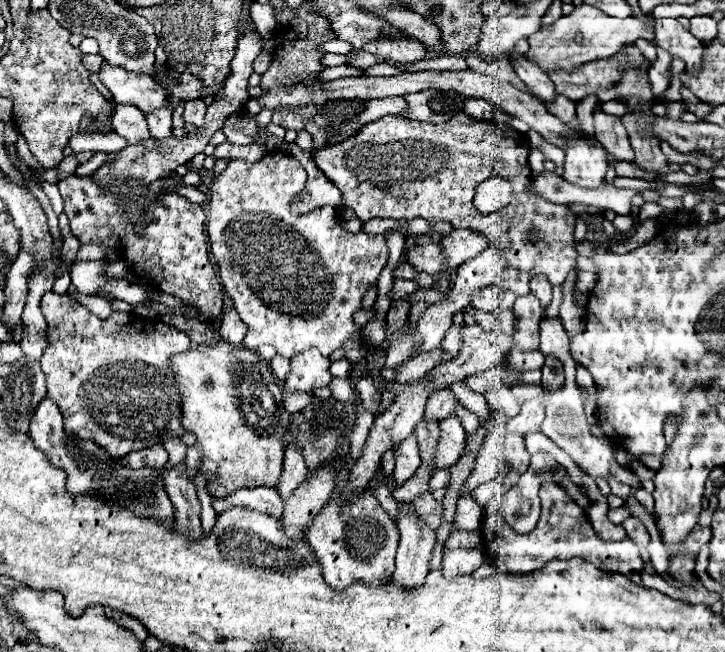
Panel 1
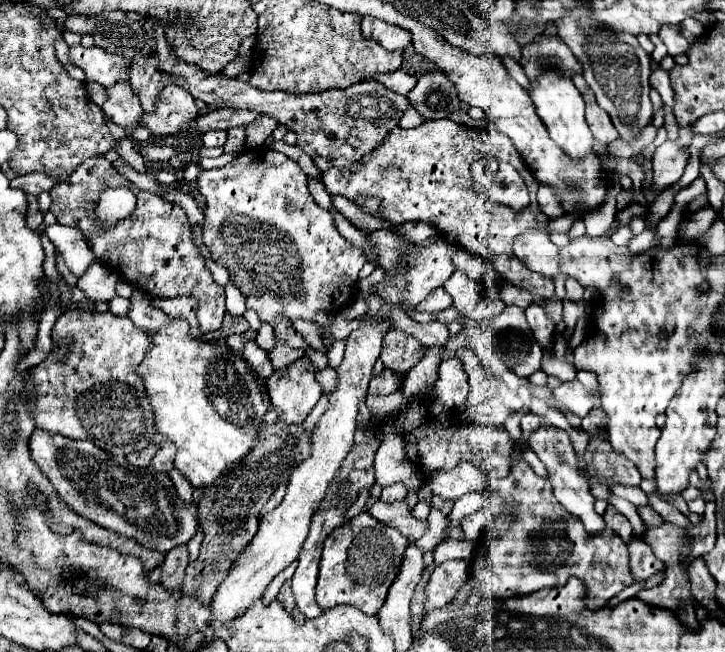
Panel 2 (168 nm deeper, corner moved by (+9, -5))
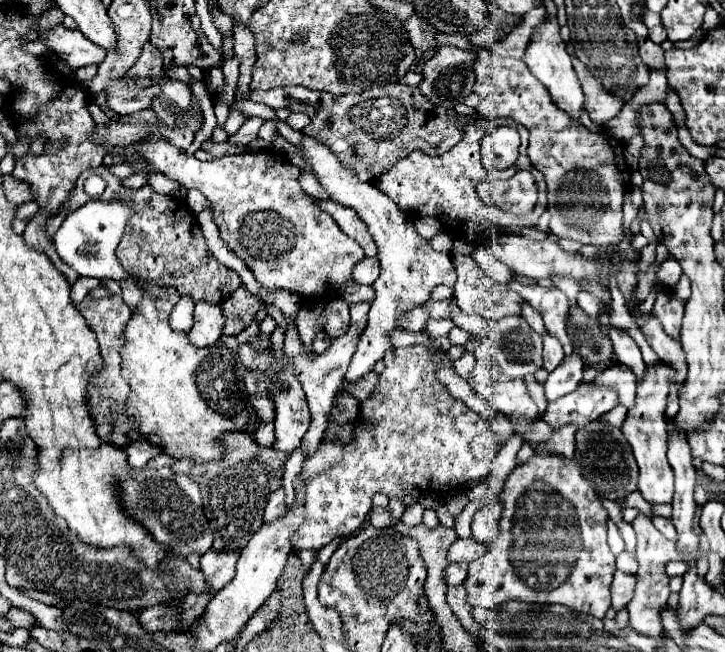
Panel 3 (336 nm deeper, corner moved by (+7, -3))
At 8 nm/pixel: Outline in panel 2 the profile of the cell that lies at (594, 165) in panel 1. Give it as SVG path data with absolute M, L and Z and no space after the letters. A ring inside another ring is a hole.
M541 73L537 81L533 81L531 99L535 103L535 111L541 117L543 125L549 131L549 137L561 147L561 151L571 157L575 163L585 159L587 155L597 155L593 149L593 135L585 123L585 103L579 91L575 89L571 79L559 77L559 73Z

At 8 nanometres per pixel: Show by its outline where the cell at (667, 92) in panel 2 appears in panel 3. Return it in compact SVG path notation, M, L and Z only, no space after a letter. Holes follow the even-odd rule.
M637 37L637 43L639 43L639 55L647 65L655 69L661 69L665 65L663 49L657 43L653 43L649 37Z

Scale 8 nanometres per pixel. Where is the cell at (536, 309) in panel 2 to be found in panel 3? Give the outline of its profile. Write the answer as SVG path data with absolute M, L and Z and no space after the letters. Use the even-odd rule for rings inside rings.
M545 333L543 335L543 369L545 371L553 371L555 367L559 367L561 363L563 363L563 347L561 347L561 343L555 339L555 337L551 337L549 333Z

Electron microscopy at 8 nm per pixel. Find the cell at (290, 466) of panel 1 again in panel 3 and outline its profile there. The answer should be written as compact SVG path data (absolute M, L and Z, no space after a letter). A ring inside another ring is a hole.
M277 489L277 491L269 497L267 507L265 507L265 523L271 523L271 521L283 517L283 513L287 511L285 505L283 505L283 499L285 499L283 489Z

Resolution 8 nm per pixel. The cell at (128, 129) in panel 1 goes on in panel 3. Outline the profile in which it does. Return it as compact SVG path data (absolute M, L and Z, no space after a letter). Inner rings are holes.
M149 41L143 45L143 53L141 53L141 57L137 59L137 63L129 69L129 77L133 77L133 79L139 79L139 83L143 85L143 87L149 87L151 83L145 79L145 77L149 77L149 75L157 75L159 71L163 69L163 55L161 55L161 51L157 49L157 47L153 47Z

